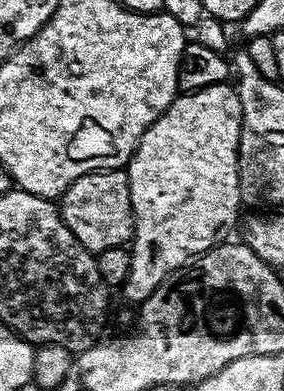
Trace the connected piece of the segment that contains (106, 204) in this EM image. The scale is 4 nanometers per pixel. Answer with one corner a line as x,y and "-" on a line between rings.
122,168
89,172
72,182
60,197
60,211
68,230
95,254
127,247
134,238
134,215
130,209
130,177

